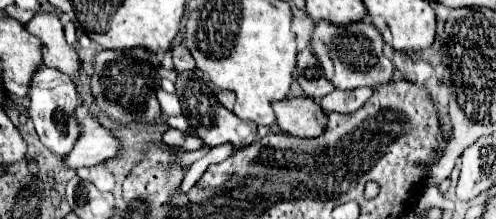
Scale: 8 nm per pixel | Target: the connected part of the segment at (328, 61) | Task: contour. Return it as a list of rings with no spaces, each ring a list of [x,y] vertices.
[[[316,22],[312,36],[312,50],[320,58],[324,74],[340,90],[352,90],[358,86],[386,84],[394,74],[394,64],[384,56],[382,34],[370,22],[356,22],[352,26],[332,26],[328,22]]]

